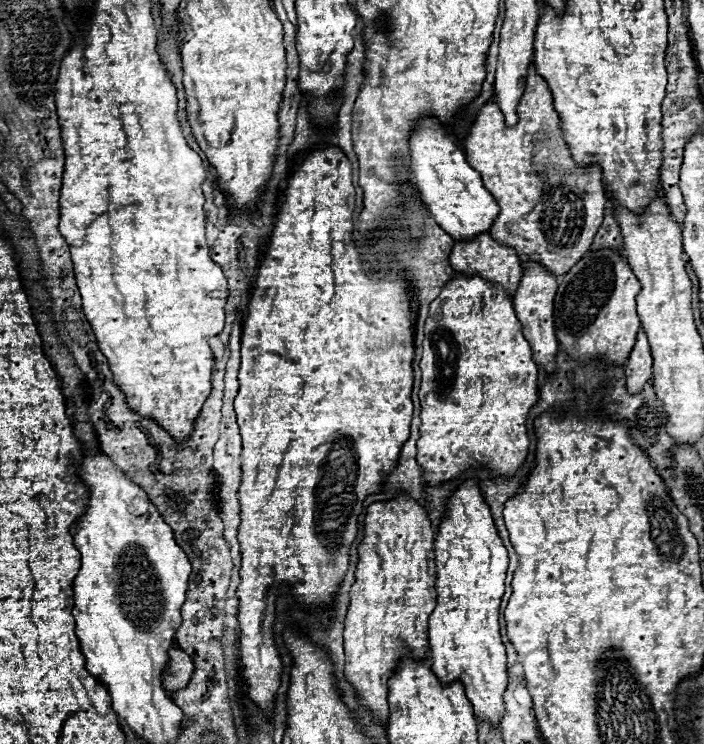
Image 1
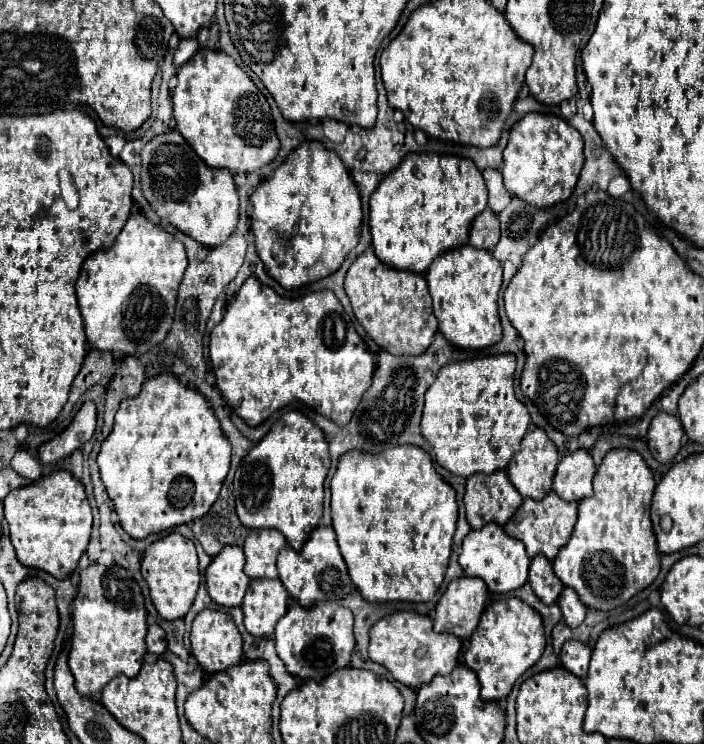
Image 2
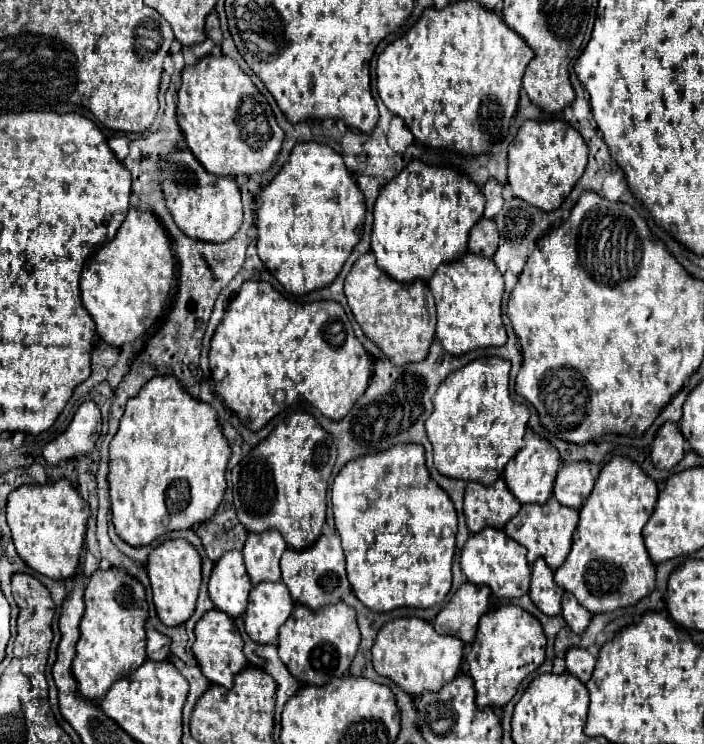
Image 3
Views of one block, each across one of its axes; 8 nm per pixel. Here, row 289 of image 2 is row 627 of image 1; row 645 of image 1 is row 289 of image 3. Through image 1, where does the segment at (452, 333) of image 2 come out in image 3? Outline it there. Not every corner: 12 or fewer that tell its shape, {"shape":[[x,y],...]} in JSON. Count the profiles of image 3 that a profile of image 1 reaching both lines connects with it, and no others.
{"shape":[[472,252],[428,280],[436,338],[458,356],[506,344],[504,280]]}

